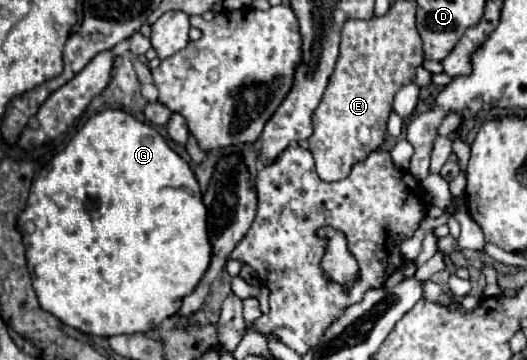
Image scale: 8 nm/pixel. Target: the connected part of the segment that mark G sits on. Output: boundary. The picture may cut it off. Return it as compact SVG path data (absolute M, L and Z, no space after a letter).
M106 109L88 119L88 123L72 137L72 141L40 171L30 187L28 207L18 217L18 227L24 235L28 269L32 275L32 285L38 295L38 301L44 311L56 315L64 325L74 327L88 335L114 337L114 335L132 335L140 331L150 331L158 327L166 317L172 317L182 307L182 299L194 291L206 267L210 265L212 245L206 229L206 207L202 203L202 193L190 165L168 147L166 139L146 123L140 123L122 109Z

